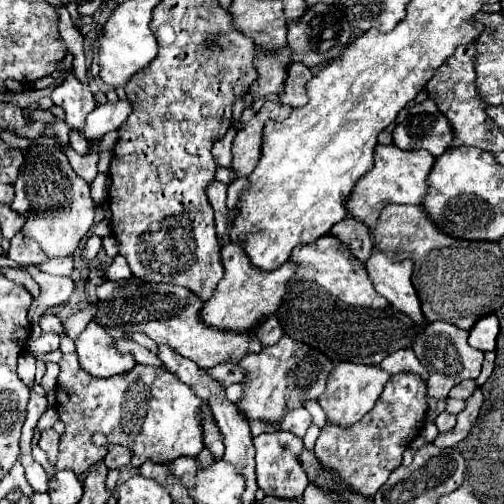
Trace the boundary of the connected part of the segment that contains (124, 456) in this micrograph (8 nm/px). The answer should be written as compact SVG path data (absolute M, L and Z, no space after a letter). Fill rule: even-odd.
M109 446L109 454L105 456L105 466L107 470L115 470L121 466L127 466L131 460L131 452L123 446Z

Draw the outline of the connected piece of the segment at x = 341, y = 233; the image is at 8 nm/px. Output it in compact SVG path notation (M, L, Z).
M343 218L341 224L335 224L331 228L331 234L341 242L341 244L347 244L351 254L361 260L363 264L369 260L371 256L371 234L369 234L369 228L365 224L361 224L359 220L353 220L353 218Z

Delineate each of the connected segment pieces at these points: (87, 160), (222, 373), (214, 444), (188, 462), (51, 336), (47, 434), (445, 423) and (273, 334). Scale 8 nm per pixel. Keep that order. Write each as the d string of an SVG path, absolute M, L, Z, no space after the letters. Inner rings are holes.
M101 138L93 140L93 151L90 154L79 155L71 147L68 149L63 148L71 167L81 178L83 178L89 186L95 179L97 171L97 163L99 161L98 145ZM97 142L97 143L96 143Z
M217 364L217 366L213 366L211 370L205 370L205 372L209 372L211 378L215 382L219 382L223 388L227 388L227 386L231 386L235 382L243 382L245 380L243 378L245 372L241 372L237 364Z
M203 404L199 410L199 416L201 416L201 428L203 428L203 444L205 444L205 448L211 450L215 460L221 460L223 442L221 442L221 432L217 430L217 424L213 422L211 408L207 404Z
M177 458L177 460L169 462L169 472L179 478L181 486L193 488L193 476L199 472L197 460L195 458Z
M55 332L41 334L37 340L31 340L31 344L27 346L27 354L31 354L33 358L55 352L55 350L59 350L59 336Z
M53 428L43 430L41 440L39 440L39 446L47 454L49 464L55 464L57 462L57 454L59 454L59 434Z
M441 412L439 416L437 416L437 428L439 428L439 432L443 434L443 432L449 432L449 430L453 430L453 426L455 426L455 416L453 414L447 414L447 412Z
M269 316L263 322L263 326L257 330L257 338L259 338L259 342L261 342L263 348L265 346L273 346L281 336L283 336L283 330L281 330L281 324L277 322L275 316Z

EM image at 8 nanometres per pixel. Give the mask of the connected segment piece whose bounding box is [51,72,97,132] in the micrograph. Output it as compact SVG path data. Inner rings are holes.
M67 72L65 80L57 88L53 88L51 100L65 110L67 126L79 132L83 132L87 114L97 106L89 86L79 82L73 72Z

